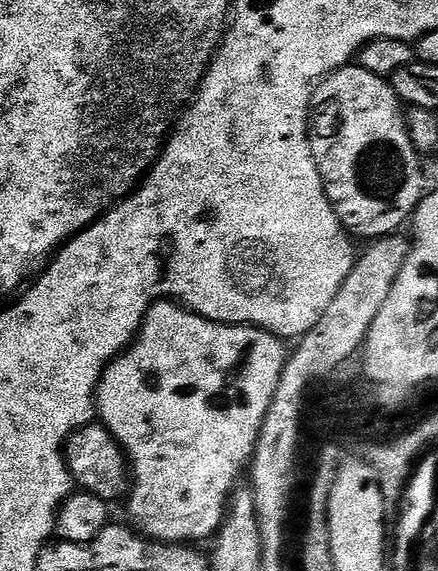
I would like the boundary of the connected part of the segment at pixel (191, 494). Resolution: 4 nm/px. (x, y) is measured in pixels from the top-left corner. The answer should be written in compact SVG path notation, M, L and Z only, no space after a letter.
M161 299L152 304L144 314L144 323L131 346L104 370L100 376L100 386L96 389L98 417L104 428L109 429L124 448L130 462L130 473L134 478L130 489L132 517L149 538L169 543L192 543L195 542L195 537L211 538L219 530L226 516L230 494L237 488L236 480L239 479L240 472L249 468L256 451L256 440L260 437L260 428L264 425L270 403L278 391L286 360L283 344L285 342L277 334L269 333L266 329L257 329L254 325L222 325L219 321L207 321L199 313L189 311L175 300Z

